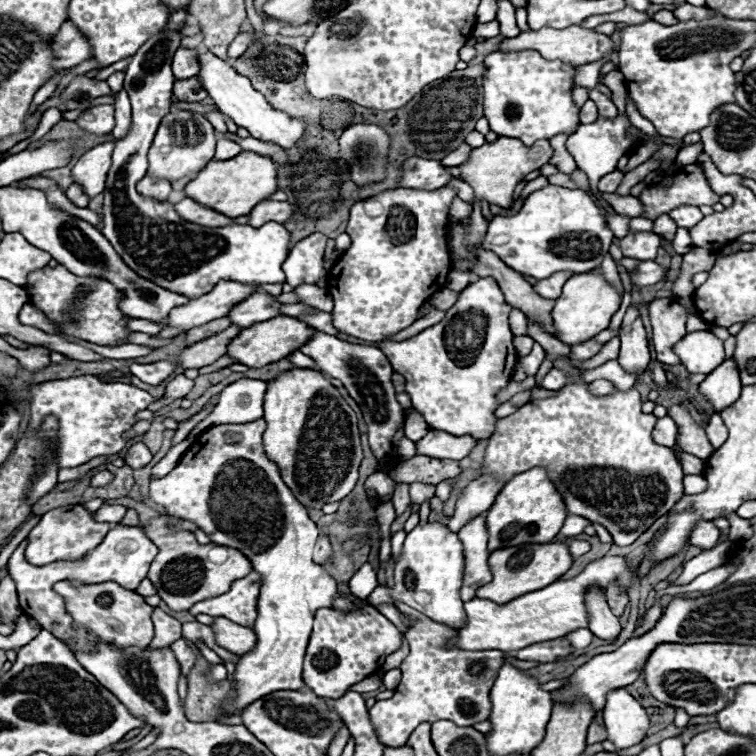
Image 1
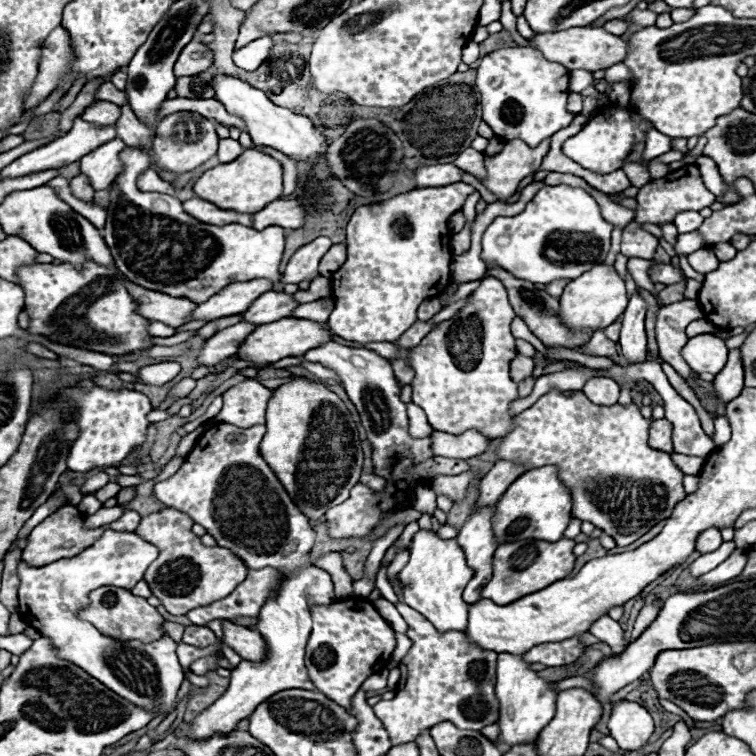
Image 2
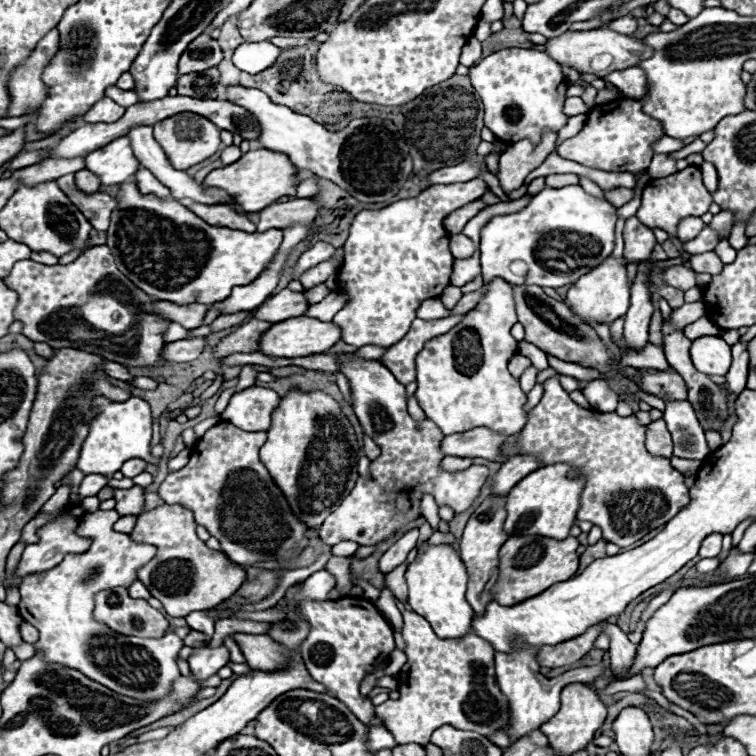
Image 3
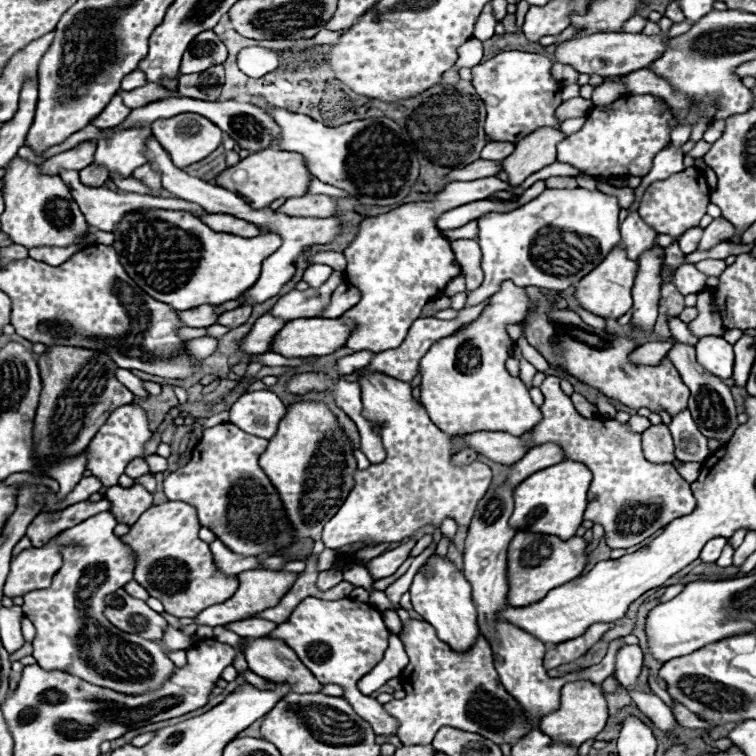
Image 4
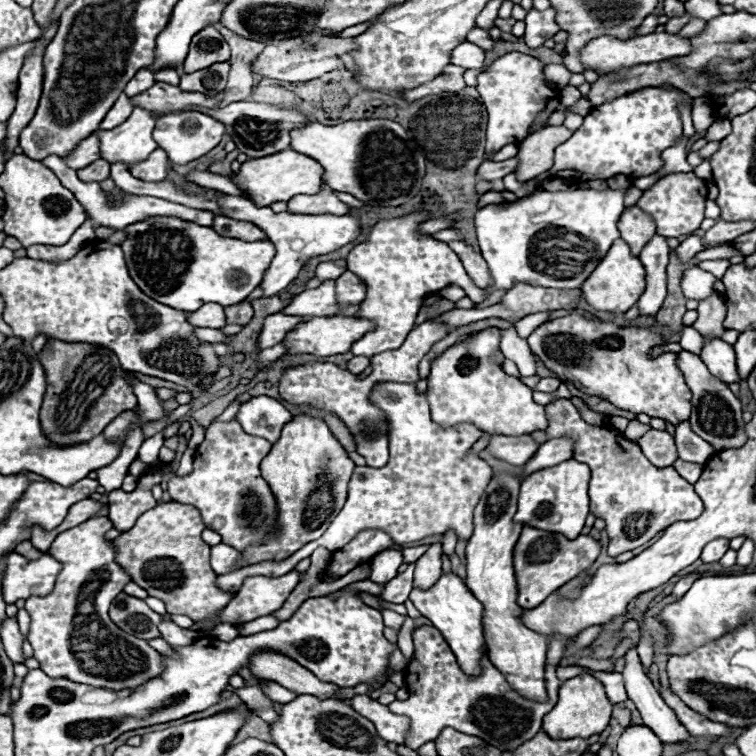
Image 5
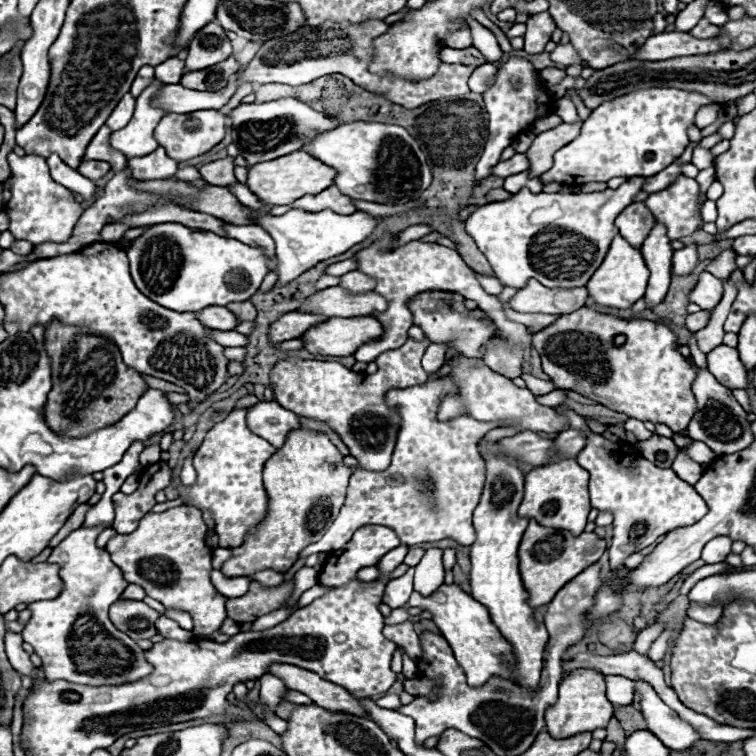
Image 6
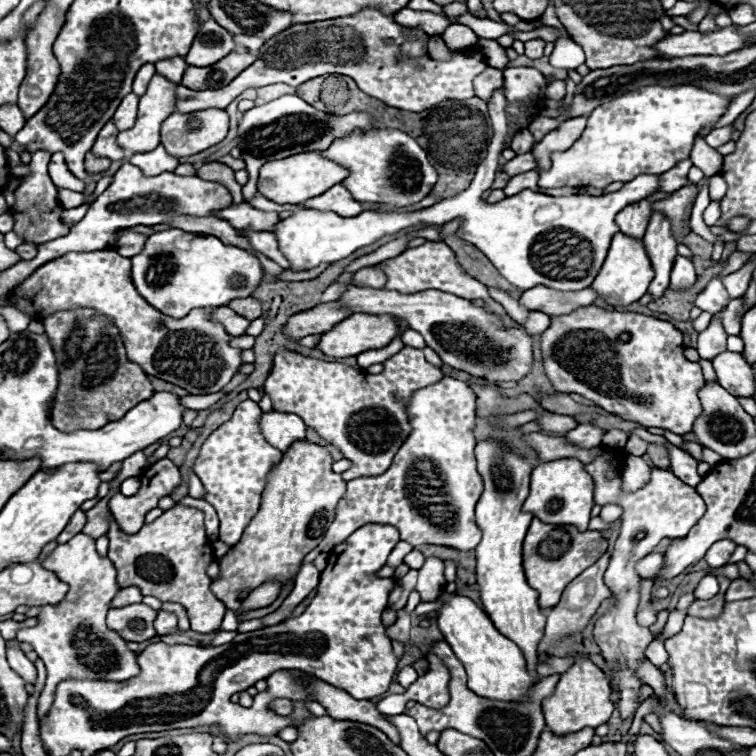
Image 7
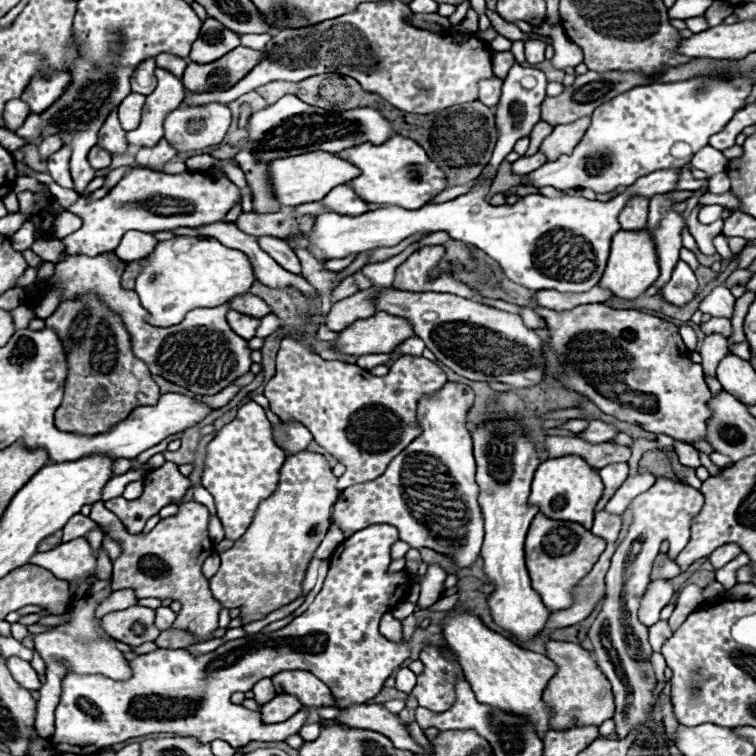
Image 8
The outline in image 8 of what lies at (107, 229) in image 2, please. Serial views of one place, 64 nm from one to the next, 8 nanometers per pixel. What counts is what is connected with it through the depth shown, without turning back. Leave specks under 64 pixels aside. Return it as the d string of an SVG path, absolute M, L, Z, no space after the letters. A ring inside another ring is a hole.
M178 236L176 240L162 240L154 248L154 260L144 266L140 276L136 278L136 294L140 296L142 306L148 310L146 322L152 326L172 326L184 318L186 312L194 308L212 308L228 302L230 298L244 294L250 290L252 282L256 280L248 258L234 248L226 248L216 238L192 238L192 236Z

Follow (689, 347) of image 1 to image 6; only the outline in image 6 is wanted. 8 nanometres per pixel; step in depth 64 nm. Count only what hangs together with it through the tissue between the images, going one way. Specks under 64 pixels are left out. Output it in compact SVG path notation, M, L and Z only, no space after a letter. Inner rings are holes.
M718 346L708 356L708 370L716 376L716 380L730 390L748 390L750 374L740 362L738 350L728 346Z

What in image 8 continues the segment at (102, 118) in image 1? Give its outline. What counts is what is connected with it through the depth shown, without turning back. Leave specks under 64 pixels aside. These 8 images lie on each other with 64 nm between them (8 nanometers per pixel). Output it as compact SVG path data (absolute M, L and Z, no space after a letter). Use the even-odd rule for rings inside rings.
M128 94L124 98L124 102L118 108L118 116L122 122L122 128L128 130L136 130L136 126L140 124L140 106L144 104L144 96L142 94Z

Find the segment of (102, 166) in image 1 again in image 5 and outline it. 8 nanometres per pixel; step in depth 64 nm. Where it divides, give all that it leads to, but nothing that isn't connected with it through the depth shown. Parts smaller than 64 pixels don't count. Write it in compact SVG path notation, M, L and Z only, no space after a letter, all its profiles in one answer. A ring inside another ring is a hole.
M136 106L132 116L122 126L100 132L102 158L108 162L122 160L126 166L148 158L158 148L152 140L156 118L158 116L152 112Z

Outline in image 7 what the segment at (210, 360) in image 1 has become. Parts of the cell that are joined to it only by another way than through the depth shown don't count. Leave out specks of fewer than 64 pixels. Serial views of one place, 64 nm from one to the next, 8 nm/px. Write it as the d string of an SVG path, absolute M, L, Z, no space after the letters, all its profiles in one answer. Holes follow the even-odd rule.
M326 302L316 306L314 310L294 314L288 324L284 326L284 332L288 338L304 338L310 334L320 334L324 330L330 330L336 326L336 322L342 322L344 318L350 318L352 312L344 308L340 302Z

